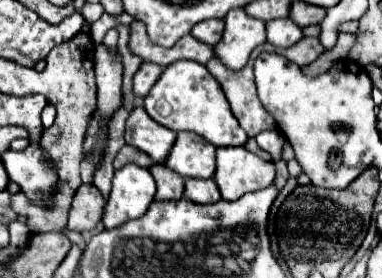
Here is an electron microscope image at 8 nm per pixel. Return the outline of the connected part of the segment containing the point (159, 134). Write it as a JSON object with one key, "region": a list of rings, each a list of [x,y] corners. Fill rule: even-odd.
{"region":[[[135,107],[127,119],[125,141],[145,151],[155,163],[165,163],[169,151],[177,139],[177,133],[155,123],[143,107]]]}

